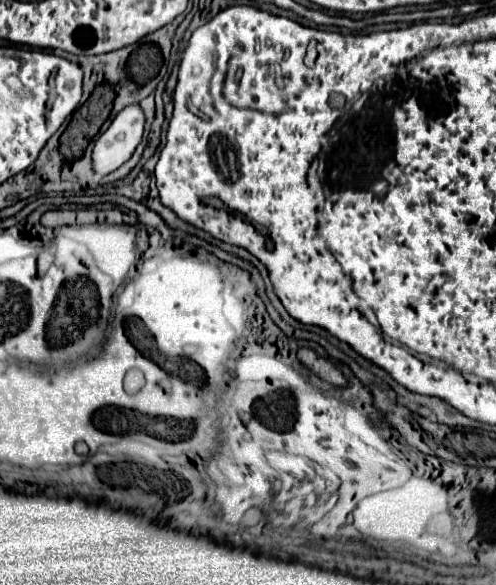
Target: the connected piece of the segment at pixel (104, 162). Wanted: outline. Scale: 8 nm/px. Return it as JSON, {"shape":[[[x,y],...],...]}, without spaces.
{"shape":[[[129,105],[117,113],[109,129],[95,141],[93,169],[105,177],[127,163],[143,139],[145,113],[141,105]]]}

